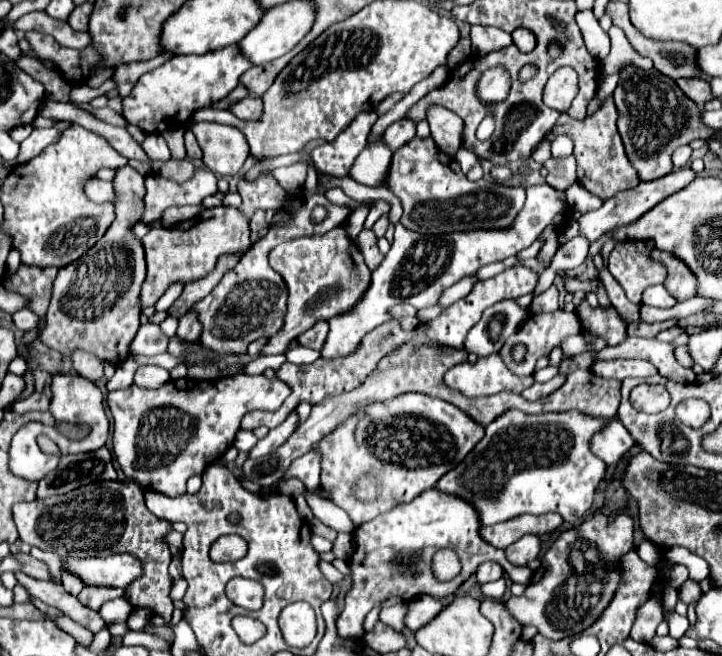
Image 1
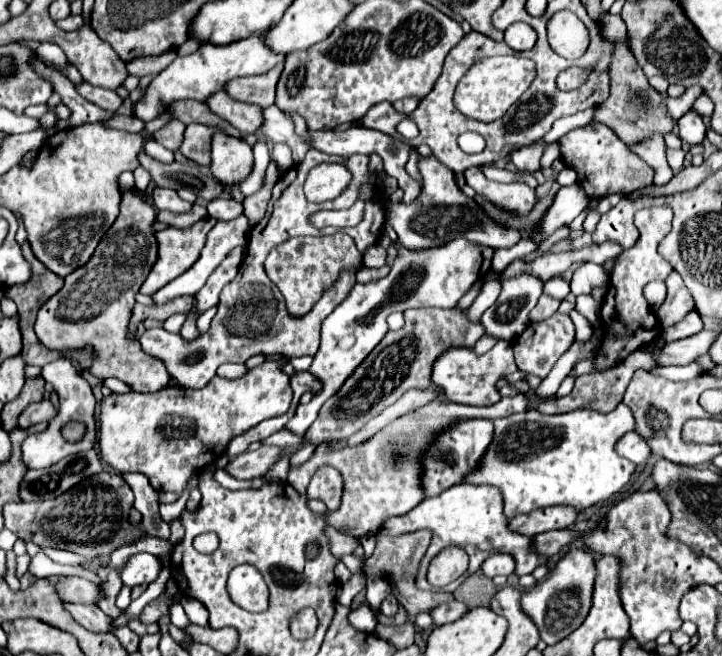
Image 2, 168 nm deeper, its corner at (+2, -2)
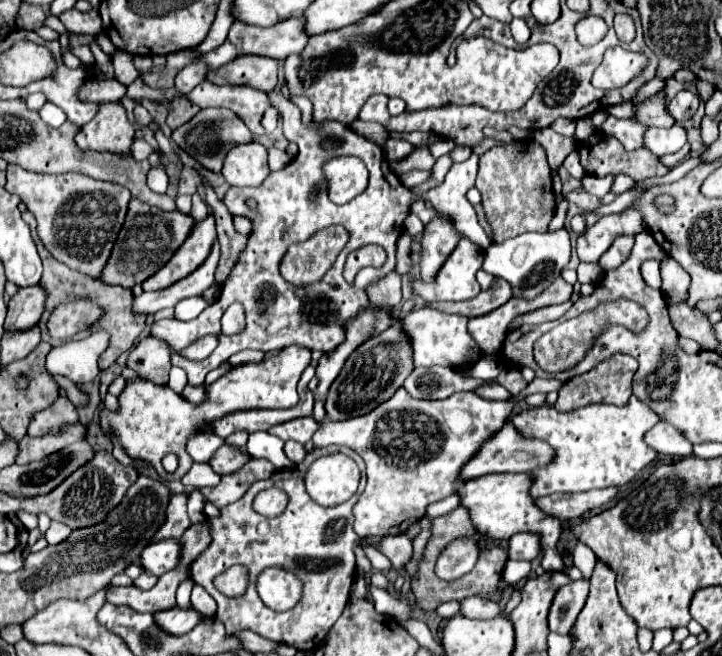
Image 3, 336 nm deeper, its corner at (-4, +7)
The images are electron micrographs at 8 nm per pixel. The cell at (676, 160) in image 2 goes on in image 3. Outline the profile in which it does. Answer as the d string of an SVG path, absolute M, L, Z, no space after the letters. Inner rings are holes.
M673 124L671 128L649 128L643 136L643 148L653 152L655 156L673 154L683 148L685 144L685 130L679 124Z

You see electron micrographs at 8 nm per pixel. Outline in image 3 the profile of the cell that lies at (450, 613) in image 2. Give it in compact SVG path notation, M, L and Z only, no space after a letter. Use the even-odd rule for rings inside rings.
M469 596L467 600L461 602L461 614L465 614L467 618L479 618L479 620L491 620L501 616L501 608L499 604L495 604L489 598L483 596Z

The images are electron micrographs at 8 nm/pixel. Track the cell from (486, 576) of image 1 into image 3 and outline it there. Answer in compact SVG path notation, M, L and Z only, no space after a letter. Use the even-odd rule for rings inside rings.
M519 532L509 540L509 560L533 560L541 552L541 538L535 532Z

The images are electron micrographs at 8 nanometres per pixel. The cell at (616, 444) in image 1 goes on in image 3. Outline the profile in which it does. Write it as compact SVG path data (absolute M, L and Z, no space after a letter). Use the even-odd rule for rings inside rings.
M659 422L645 434L645 442L655 448L659 454L667 456L691 456L693 446L685 438L679 428L669 426L667 422Z

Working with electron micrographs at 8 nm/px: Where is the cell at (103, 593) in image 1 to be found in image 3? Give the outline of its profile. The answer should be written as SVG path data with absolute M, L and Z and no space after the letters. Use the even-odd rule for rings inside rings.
M175 494L169 504L167 520L157 530L153 540L157 542L161 538L181 538L189 526L191 526L191 520L187 516L187 494Z

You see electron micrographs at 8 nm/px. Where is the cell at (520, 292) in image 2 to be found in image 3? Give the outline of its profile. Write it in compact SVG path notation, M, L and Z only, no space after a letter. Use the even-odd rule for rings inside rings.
M565 228L543 234L529 232L513 240L505 240L503 244L489 246L485 250L483 270L505 278L513 286L515 298L535 298L547 286L551 286L551 282L561 274L561 270L569 262L569 256L571 256L571 242L569 242L569 232Z

